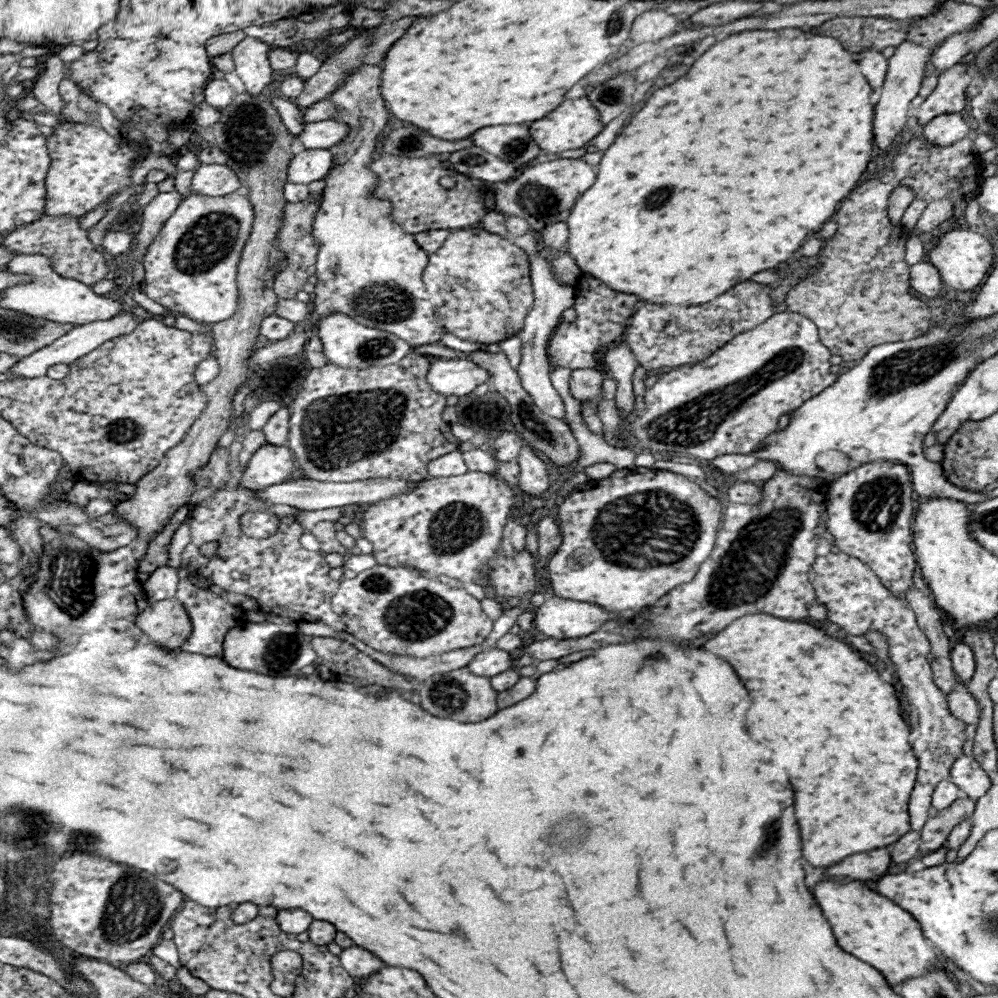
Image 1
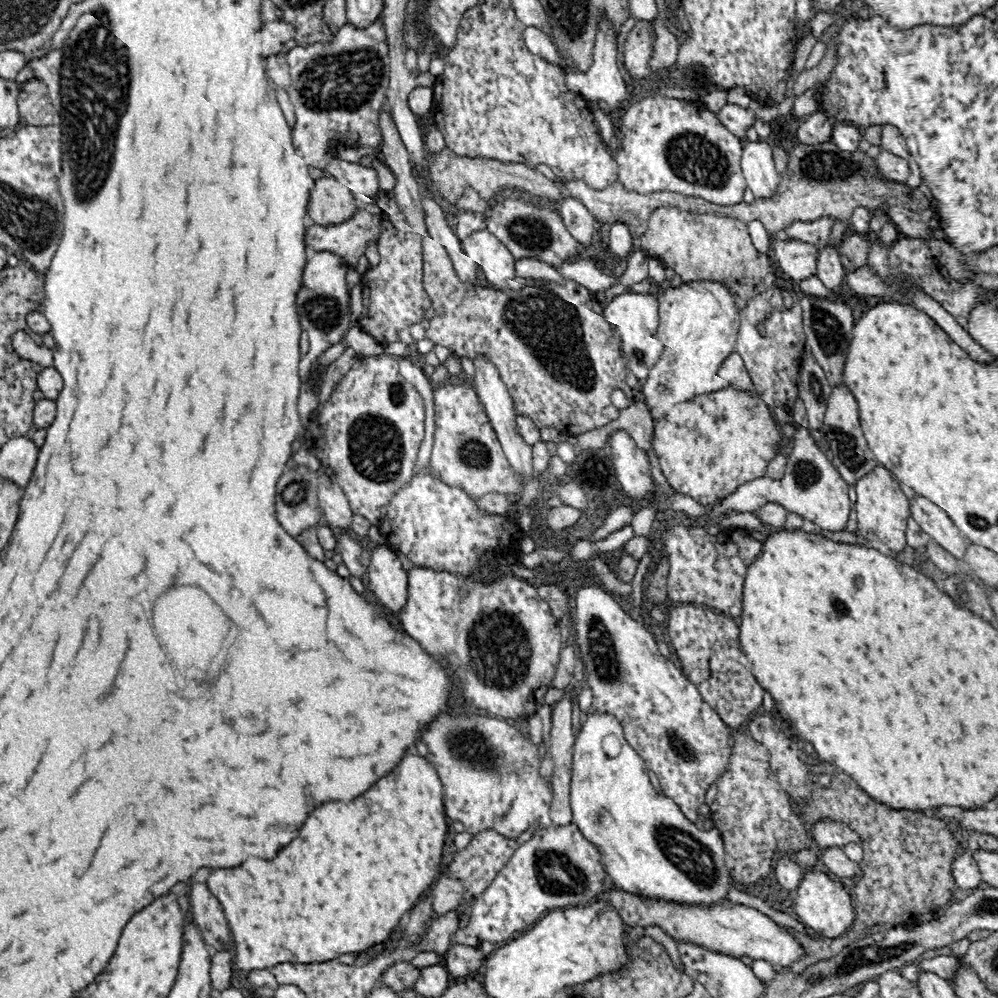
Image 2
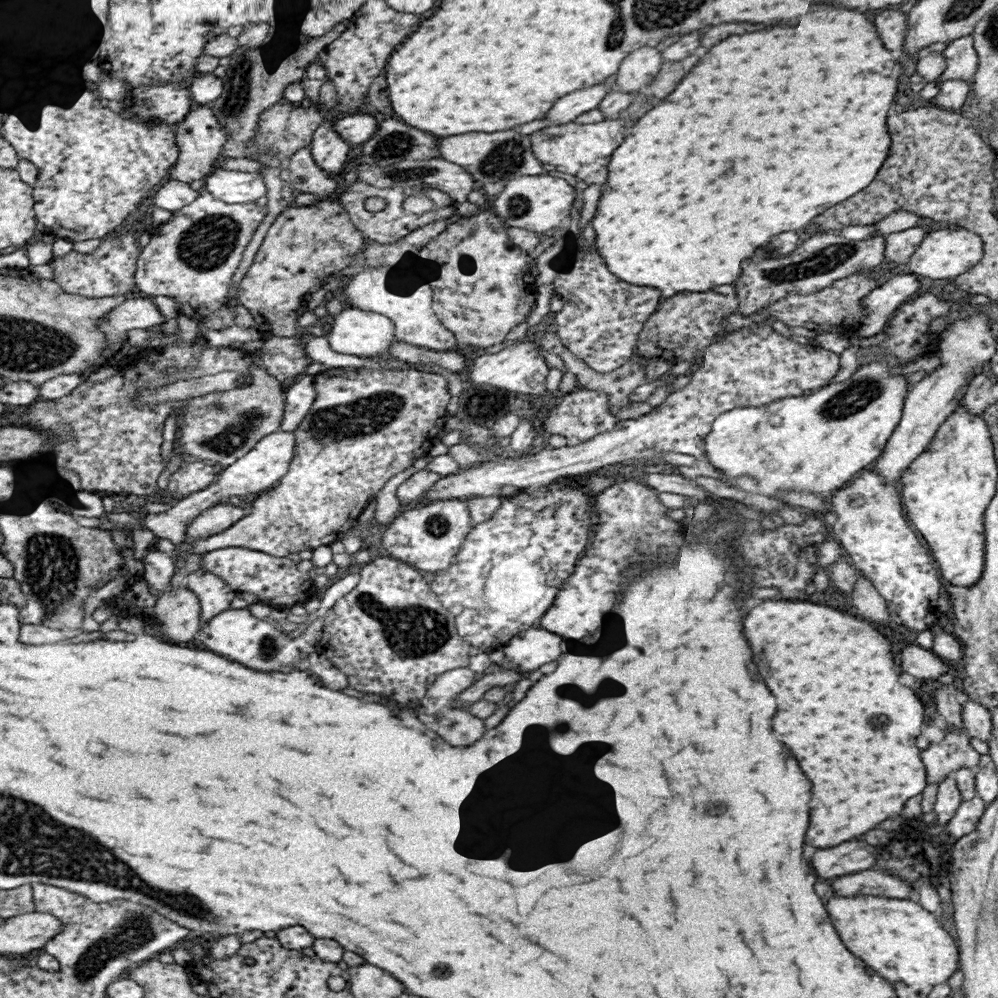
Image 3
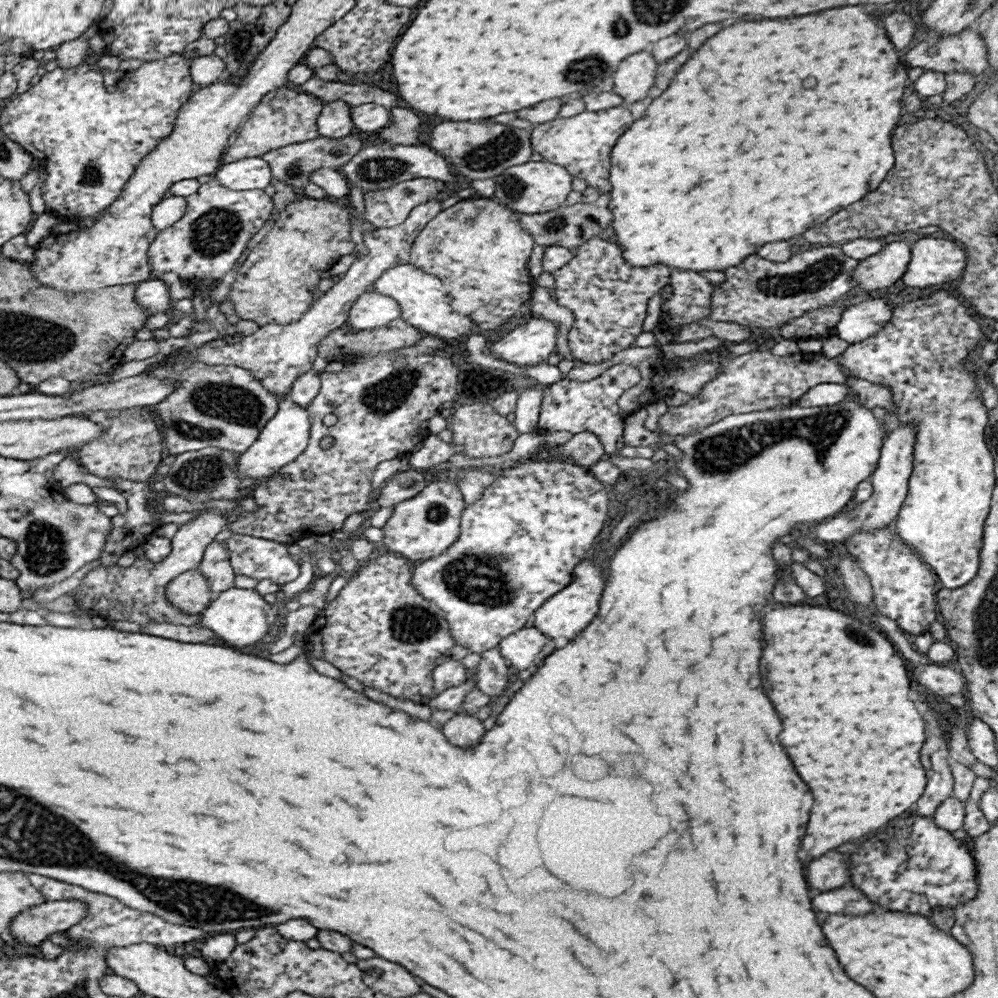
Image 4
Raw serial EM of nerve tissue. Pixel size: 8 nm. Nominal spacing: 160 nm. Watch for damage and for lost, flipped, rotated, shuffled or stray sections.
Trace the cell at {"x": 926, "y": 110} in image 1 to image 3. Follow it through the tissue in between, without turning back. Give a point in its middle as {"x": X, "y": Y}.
{"x": 961, "y": 61}

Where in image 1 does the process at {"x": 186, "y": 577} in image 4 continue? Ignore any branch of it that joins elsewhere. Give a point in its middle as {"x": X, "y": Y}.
{"x": 169, "y": 625}

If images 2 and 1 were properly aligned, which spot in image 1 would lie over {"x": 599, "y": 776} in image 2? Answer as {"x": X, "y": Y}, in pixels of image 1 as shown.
{"x": 785, "y": 458}

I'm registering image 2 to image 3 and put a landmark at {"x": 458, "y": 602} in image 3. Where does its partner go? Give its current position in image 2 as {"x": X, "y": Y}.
{"x": 407, "y": 482}

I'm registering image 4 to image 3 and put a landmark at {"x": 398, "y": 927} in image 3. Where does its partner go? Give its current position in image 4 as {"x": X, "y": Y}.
{"x": 400, "y": 917}

